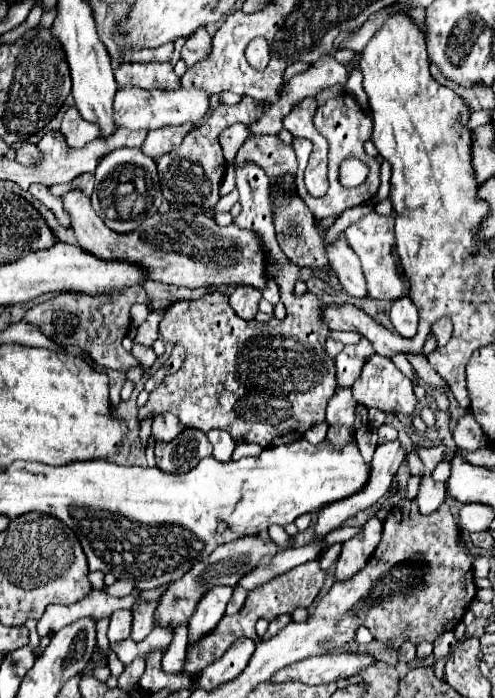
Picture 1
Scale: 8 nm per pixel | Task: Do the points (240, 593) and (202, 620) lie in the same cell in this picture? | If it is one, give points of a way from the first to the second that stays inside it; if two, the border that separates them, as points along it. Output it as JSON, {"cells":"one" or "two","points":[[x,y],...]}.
{"cells":"two","points":[[226,614],[226,606],[229,604],[229,601],[231,601],[231,595],[233,595],[233,591],[235,591],[235,586]]}

